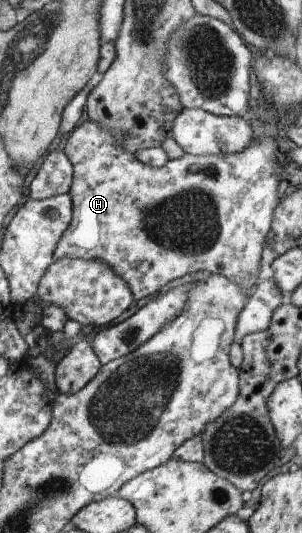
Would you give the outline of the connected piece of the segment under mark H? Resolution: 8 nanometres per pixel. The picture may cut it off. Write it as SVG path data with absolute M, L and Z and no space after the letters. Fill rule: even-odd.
M259 93L257 109L253 111L257 115L264 132L260 135L255 134L253 144L246 147L243 151L234 154L221 154L219 156L196 156L195 154L185 153L182 158L169 160L163 167L156 168L151 165L145 165L135 153L130 152L123 144L106 127L103 127L98 121L85 120L81 125L71 132L64 145L63 151L70 157L71 163L74 165L74 183L70 194L74 201L74 216L70 228L63 234L59 240L55 257L57 260L65 258L83 258L86 260L97 260L105 262L114 268L123 281L126 281L133 290L134 299L143 299L149 295L160 293L165 288L172 286L175 281L193 273L193 271L209 271L211 274L221 274L247 291L249 297L255 283L257 283L257 275L259 275L259 267L261 264L261 251L270 231L274 209L279 204L280 196L277 194L279 175L281 172L282 160L281 154L277 150L275 143L276 134L280 133L280 127L275 125L275 111L271 108L266 100L262 99Z

